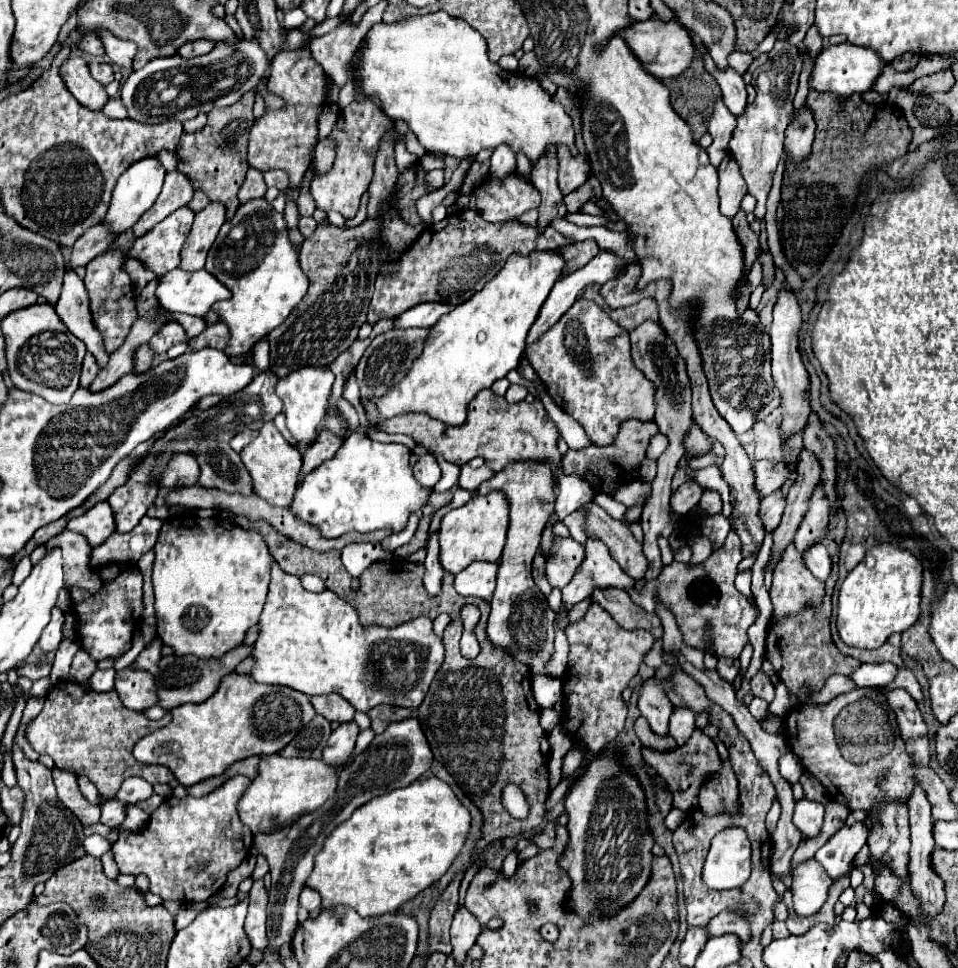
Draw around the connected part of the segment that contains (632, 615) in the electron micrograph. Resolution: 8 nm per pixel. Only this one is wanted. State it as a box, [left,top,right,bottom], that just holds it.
[592,587,662,641]

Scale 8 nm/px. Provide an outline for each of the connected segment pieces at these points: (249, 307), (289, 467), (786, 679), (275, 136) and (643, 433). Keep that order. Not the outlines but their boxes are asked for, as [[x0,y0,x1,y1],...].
[[204,199,308,357],[240,421,302,507],[764,553,860,707],[248,49,328,189],[562,419,658,493]]

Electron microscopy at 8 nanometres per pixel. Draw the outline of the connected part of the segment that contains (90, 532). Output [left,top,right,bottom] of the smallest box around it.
[68,501,116,547]

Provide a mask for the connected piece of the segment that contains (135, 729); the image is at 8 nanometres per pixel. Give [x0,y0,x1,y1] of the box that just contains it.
[28,681,174,799]

